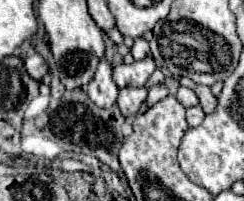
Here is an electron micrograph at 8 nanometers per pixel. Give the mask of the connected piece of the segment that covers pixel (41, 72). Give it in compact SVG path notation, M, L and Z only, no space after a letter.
M30 53L26 59L24 59L24 67L28 71L28 75L36 81L40 81L46 73L48 73L48 65L46 61L38 55L38 53Z

